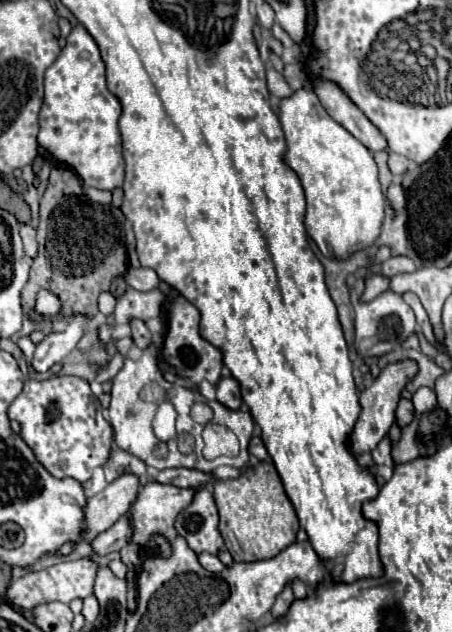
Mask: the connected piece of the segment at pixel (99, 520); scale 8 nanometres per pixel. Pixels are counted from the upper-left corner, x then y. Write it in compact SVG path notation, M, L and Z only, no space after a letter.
M133 473L117 477L113 483L109 483L101 493L89 497L87 501L87 523L91 523L91 535L83 535L85 539L93 541L95 535L107 531L119 515L125 515L137 493L141 489L141 479Z

